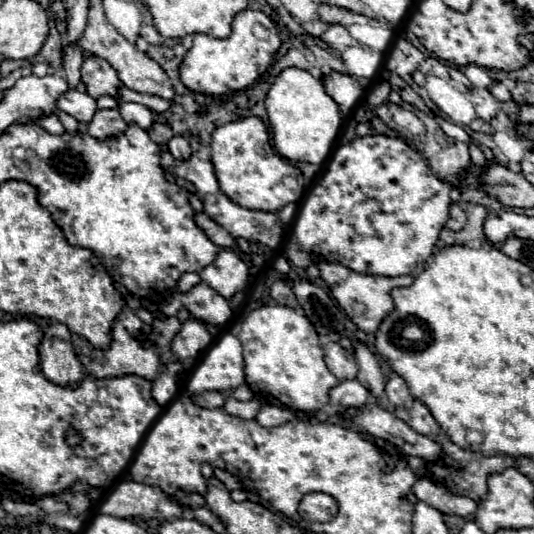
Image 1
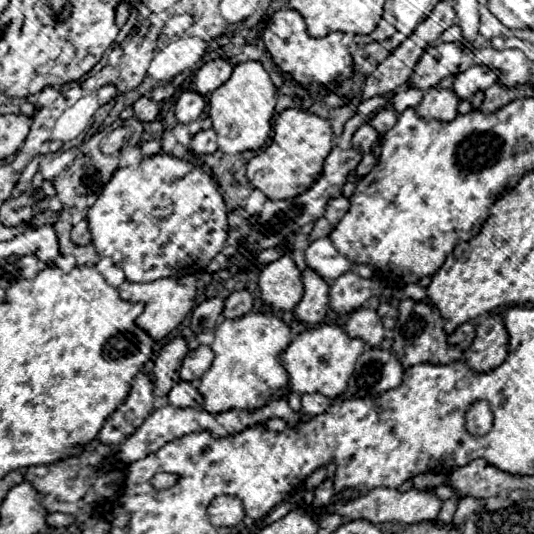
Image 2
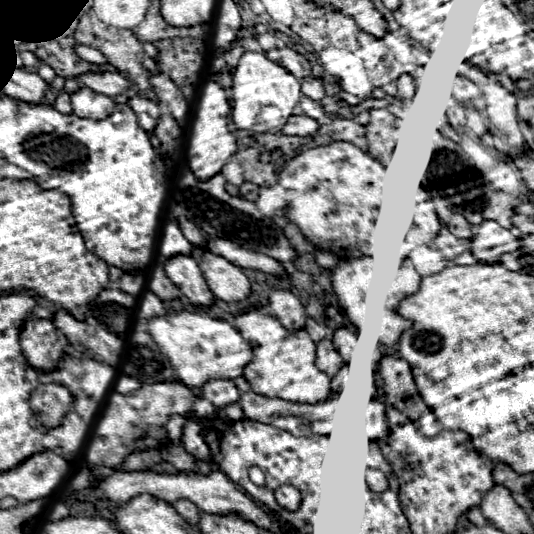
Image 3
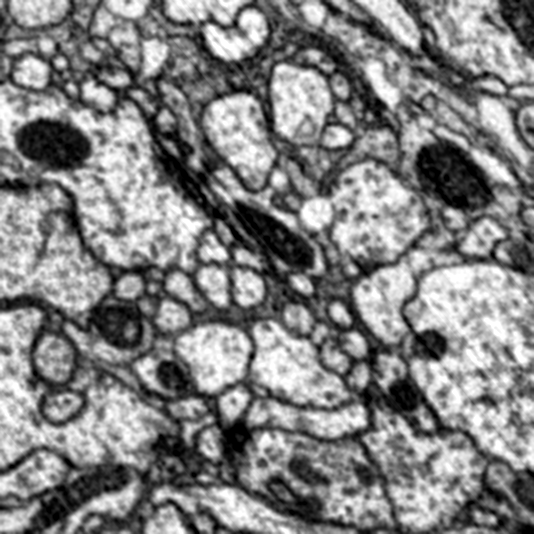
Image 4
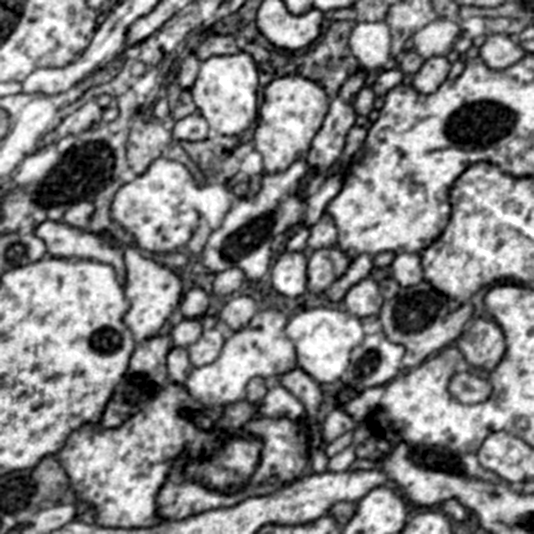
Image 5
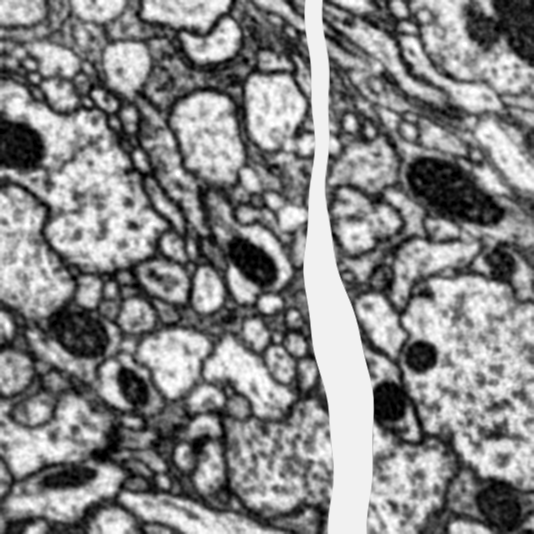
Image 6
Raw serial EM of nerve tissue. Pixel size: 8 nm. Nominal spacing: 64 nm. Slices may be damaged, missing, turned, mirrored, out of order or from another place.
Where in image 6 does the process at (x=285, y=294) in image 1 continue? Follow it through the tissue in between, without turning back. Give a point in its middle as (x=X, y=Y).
(x=258, y=337)

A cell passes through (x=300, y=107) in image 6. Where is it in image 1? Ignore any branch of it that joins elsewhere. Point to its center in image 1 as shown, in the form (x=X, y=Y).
(x=305, y=119)

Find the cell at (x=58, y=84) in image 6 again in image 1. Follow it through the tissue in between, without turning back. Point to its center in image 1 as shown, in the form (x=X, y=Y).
(x=107, y=122)

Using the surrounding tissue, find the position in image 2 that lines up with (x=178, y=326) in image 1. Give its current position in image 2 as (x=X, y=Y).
(x=378, y=315)

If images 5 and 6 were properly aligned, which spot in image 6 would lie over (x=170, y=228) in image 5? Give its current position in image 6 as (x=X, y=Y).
(x=349, y=246)

